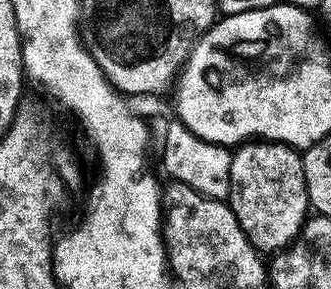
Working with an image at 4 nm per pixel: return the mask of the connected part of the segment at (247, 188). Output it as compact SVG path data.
M248 140L231 155L231 191L226 201L245 236L260 252L278 252L294 242L309 217L303 155L283 142Z

